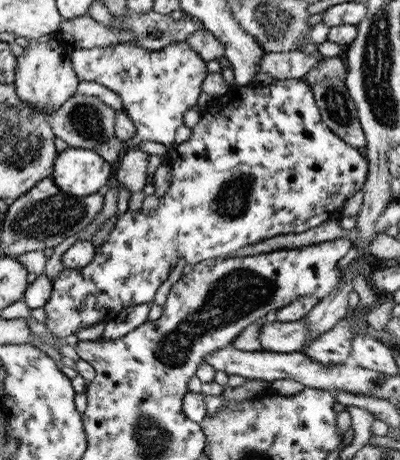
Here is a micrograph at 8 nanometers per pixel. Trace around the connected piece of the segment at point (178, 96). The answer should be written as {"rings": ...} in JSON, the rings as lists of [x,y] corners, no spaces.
{"rings":[[[186,41],[167,44],[159,50],[147,50],[125,43],[70,49],[70,63],[80,82],[95,82],[121,99],[121,108],[131,120],[135,135],[123,141],[125,149],[139,148],[141,142],[158,143],[173,148],[175,131],[183,124],[183,113],[196,105],[201,82],[207,77],[205,61]]]}

